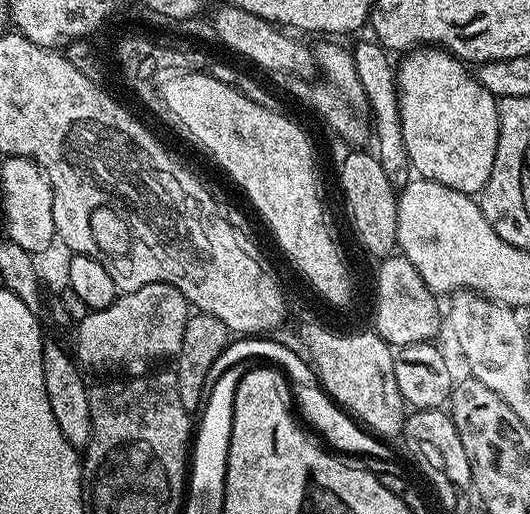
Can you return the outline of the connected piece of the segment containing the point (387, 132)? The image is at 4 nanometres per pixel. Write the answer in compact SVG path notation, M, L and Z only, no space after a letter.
M364 41L353 46L355 68L358 70L359 80L366 89L368 105L372 110L373 130L376 146L376 156L385 176L392 188L397 191L404 189L412 180L411 163L402 140L399 96L396 94L395 68L386 54L387 50L376 41Z

